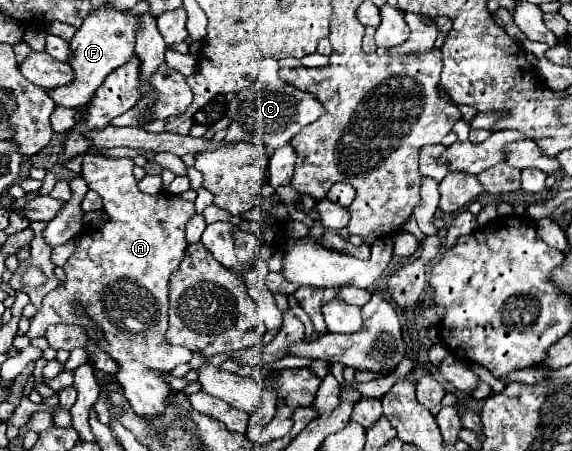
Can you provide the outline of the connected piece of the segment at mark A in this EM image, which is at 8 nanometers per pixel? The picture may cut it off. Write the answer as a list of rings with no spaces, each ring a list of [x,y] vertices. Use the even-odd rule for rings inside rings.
[[[95,148],[85,152],[81,176],[103,198],[103,210],[109,214],[109,220],[99,230],[81,232],[75,254],[63,266],[67,274],[65,284],[43,298],[43,306],[33,316],[27,336],[43,336],[51,324],[101,328],[105,334],[101,348],[119,362],[115,376],[125,390],[125,398],[137,416],[153,420],[165,414],[165,400],[171,390],[163,384],[159,372],[171,372],[179,362],[191,360],[191,352],[183,346],[171,346],[165,340],[165,332],[169,276],[185,256],[185,226],[195,216],[195,208],[173,194],[145,196],[139,192],[133,166],[131,158],[101,156]],[[73,302],[87,308],[87,318],[75,316]]]

